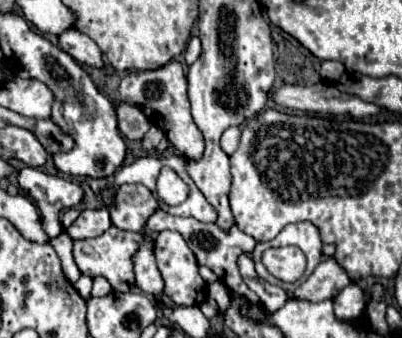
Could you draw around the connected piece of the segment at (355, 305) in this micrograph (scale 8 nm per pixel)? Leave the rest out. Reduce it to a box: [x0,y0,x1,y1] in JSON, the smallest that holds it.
[333,282,365,322]

